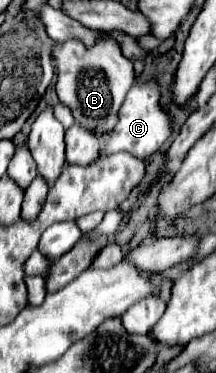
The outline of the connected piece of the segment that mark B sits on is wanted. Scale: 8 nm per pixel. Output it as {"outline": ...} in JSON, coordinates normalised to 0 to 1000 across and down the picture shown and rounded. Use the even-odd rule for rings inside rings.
{"outline":[[[472,88],[435,121],[389,121],[370,105],[315,105],[241,121],[241,164],[259,174],[259,244],[269,265],[315,282],[343,303],[343,319],[380,340],[417,340],[454,367],[509,340],[528,340],[537,303],[620,228],[620,180],[611,164],[565,147],[556,115],[500,88]]]}

